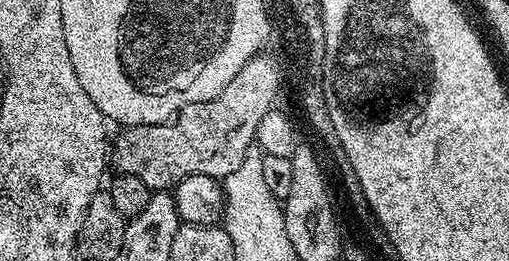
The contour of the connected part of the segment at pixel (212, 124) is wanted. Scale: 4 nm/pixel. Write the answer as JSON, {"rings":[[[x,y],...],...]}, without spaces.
{"rings":[[[268,59],[247,60],[243,68],[219,96],[199,104],[187,104],[182,110],[177,111],[175,117],[168,122],[160,122],[154,126],[131,126],[122,129],[117,143],[111,146],[111,162],[117,165],[116,169],[123,174],[139,176],[143,184],[147,184],[150,192],[165,192],[183,181],[187,176],[211,176],[224,180],[236,172],[239,164],[243,164],[243,156],[254,149],[259,120],[267,116],[266,107],[277,84],[277,69]]]}

